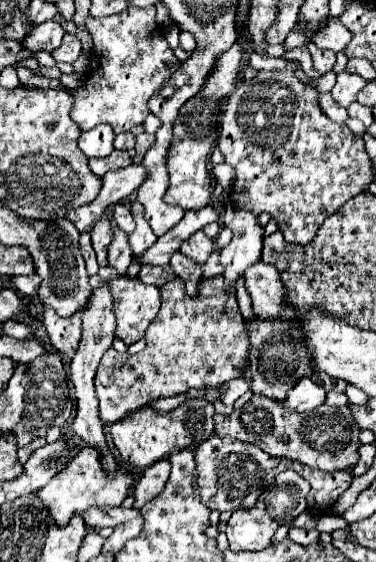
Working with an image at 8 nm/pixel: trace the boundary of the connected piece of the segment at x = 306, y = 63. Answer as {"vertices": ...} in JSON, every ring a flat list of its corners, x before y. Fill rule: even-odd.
{"vertices":[[303,46,303,48,293,48,291,52,285,52,285,56,281,56,281,58,283,58,283,60,297,60,297,62,301,62,303,72,312,79,319,78,321,76,317,71,313,70,311,56,309,56,309,50,307,50,305,46]]}

